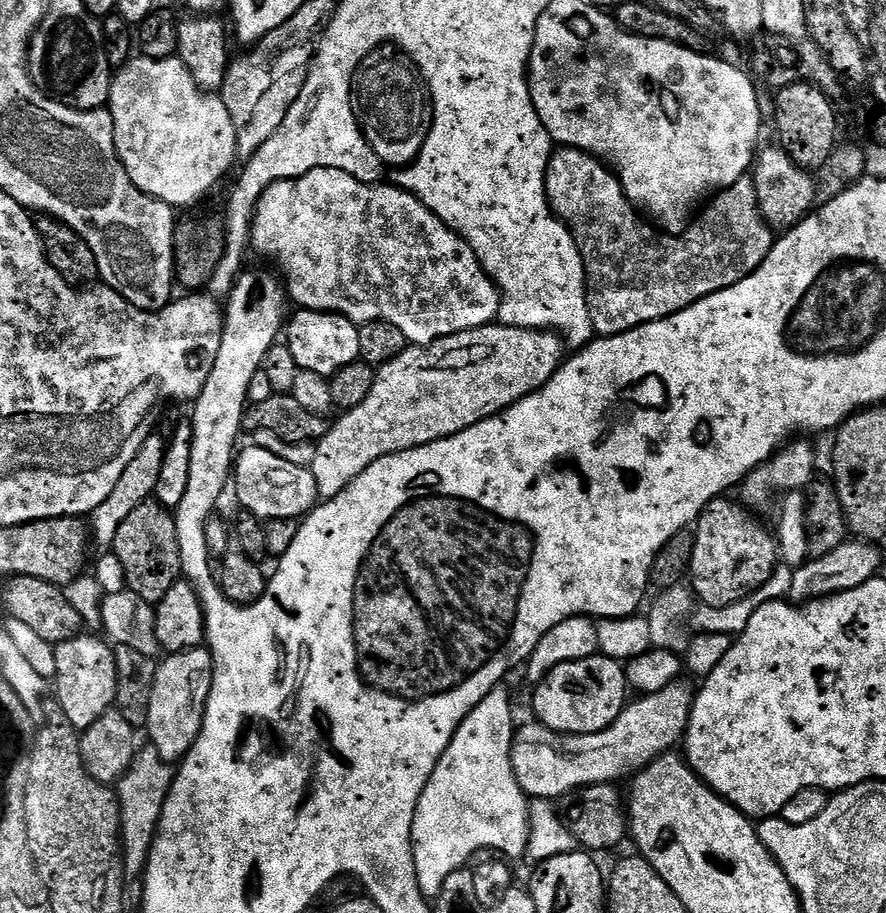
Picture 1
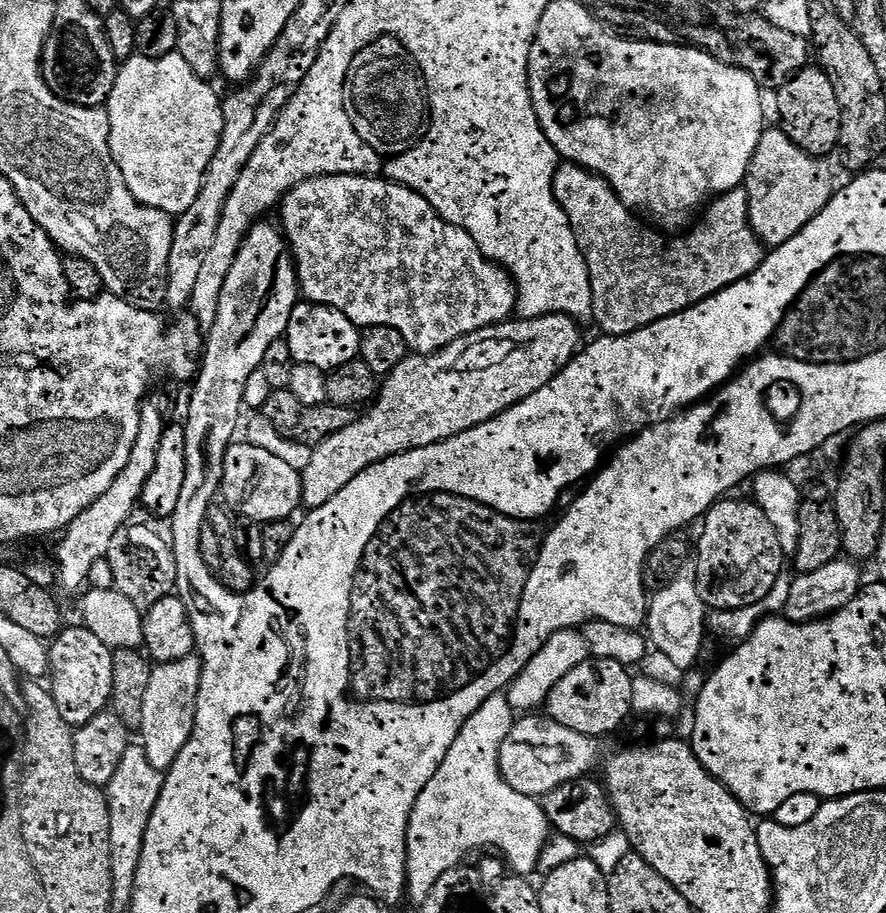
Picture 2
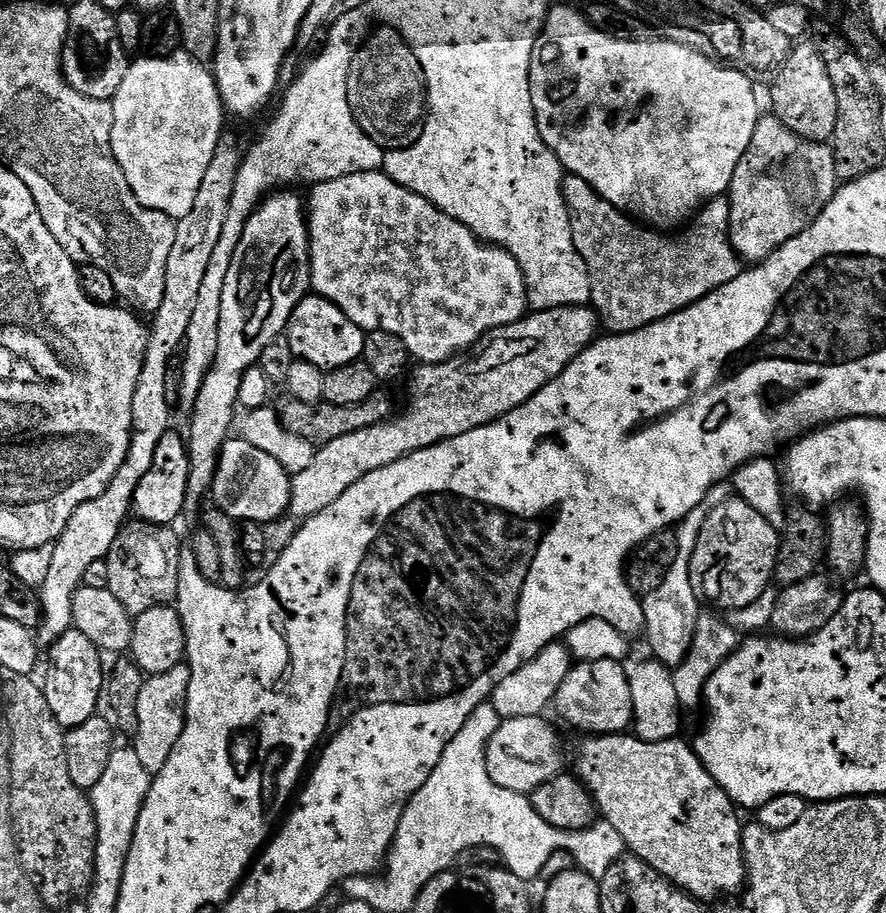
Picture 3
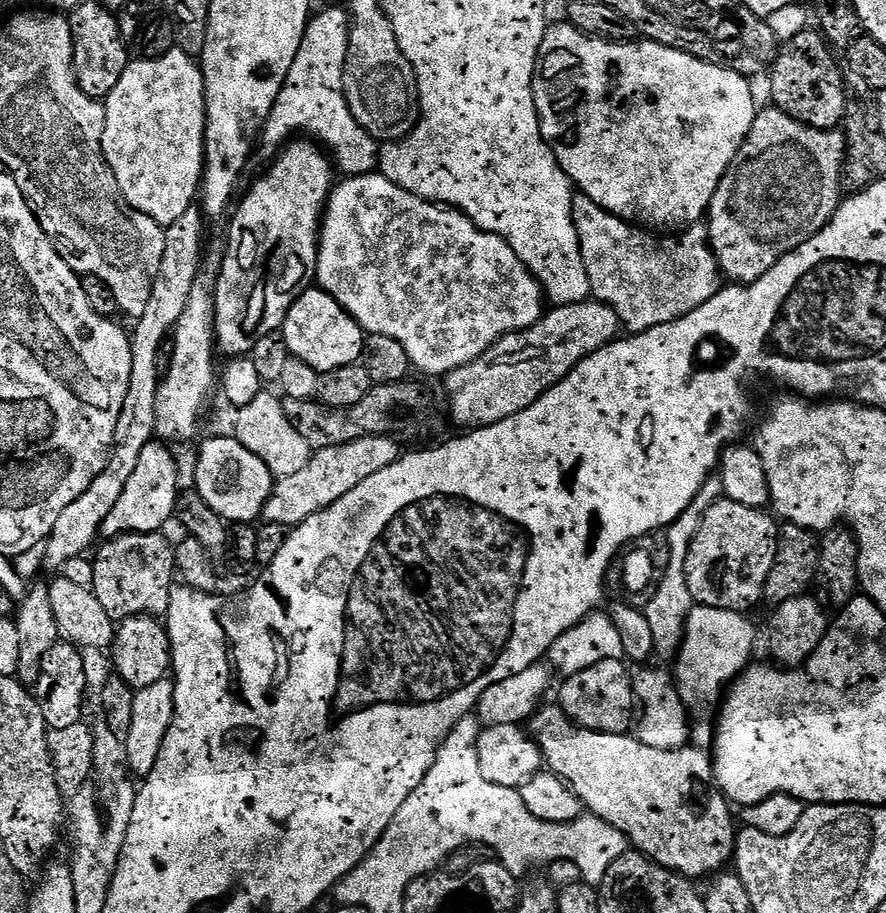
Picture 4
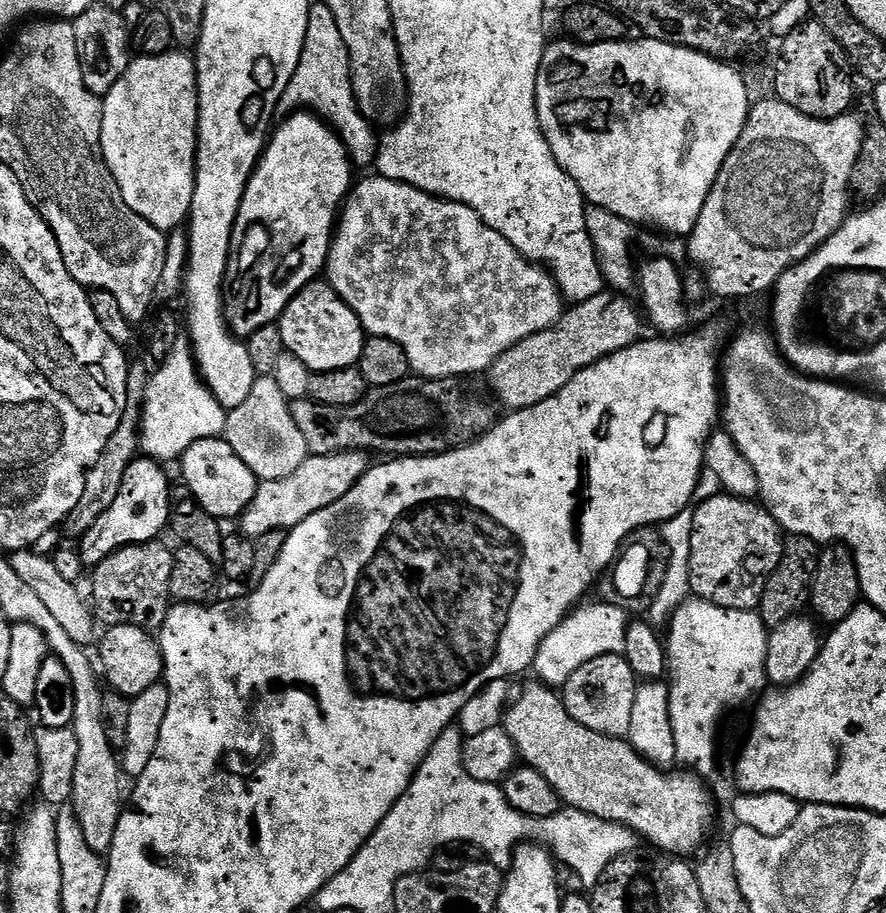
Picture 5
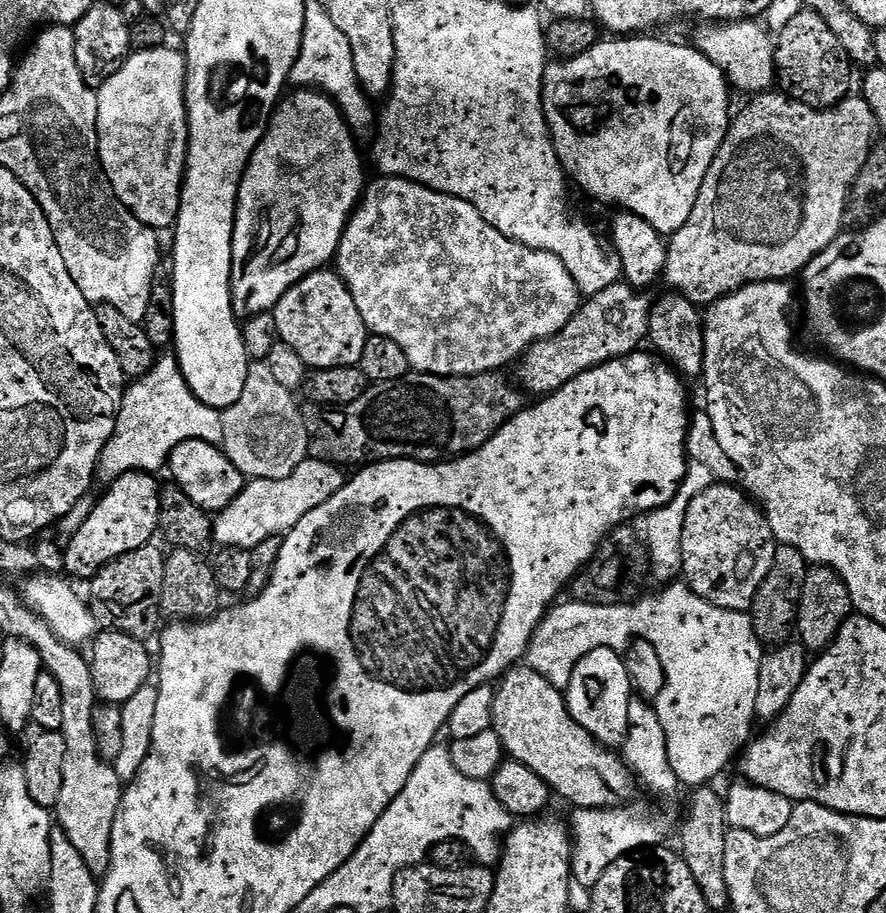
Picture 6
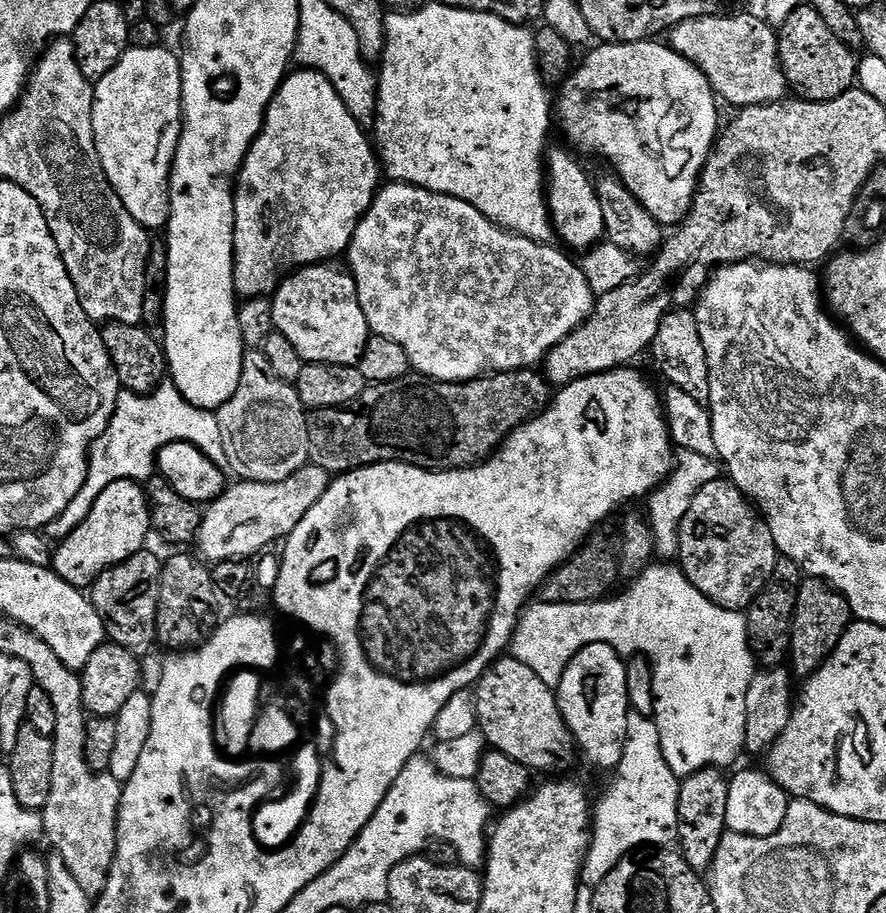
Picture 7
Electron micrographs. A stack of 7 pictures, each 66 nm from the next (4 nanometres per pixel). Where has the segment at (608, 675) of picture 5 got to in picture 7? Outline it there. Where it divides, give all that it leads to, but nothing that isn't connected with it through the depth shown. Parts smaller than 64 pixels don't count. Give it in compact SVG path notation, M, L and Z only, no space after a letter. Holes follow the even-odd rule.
M588 644L566 666L558 685L560 713L572 731L579 751L588 760L600 760L608 770L620 765L628 733L628 665L608 644Z

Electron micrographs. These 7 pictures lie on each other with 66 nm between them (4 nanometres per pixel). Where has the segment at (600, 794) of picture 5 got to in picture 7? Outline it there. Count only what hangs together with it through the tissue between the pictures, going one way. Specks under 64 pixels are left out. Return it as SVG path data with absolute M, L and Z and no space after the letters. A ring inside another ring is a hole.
M505 654L480 677L474 688L479 731L495 751L522 762L533 773L552 772L560 763L572 760L578 745L560 713L557 693L526 662Z

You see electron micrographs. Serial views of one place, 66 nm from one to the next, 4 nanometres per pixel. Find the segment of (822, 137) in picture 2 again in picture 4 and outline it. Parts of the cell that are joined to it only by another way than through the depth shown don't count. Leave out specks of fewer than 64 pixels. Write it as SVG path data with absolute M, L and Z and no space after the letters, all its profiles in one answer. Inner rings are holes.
M815 30L798 34L798 38L783 41L770 65L772 72L772 100L790 118L808 124L811 128L836 130L846 115L846 80L840 77L841 65L832 57L828 44Z

